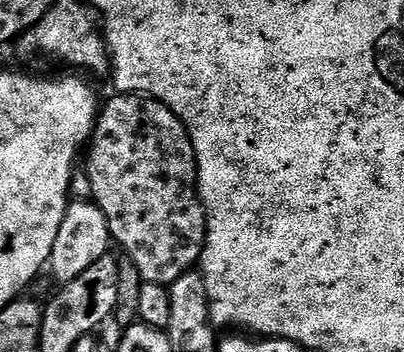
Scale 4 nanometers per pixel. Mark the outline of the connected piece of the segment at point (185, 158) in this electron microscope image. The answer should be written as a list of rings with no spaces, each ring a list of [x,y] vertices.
[[[115,94],[115,97],[108,104],[106,101],[100,107],[99,117],[95,120],[95,129],[91,131],[89,147],[85,152],[85,160],[86,156],[85,171],[89,174],[89,182],[91,183],[91,200],[101,210],[101,214],[105,214],[105,218],[109,222],[112,241],[116,245],[120,244],[127,251],[124,252],[126,259],[136,263],[137,270],[141,270],[141,278],[145,284],[157,282],[169,286],[173,282],[177,282],[177,278],[181,278],[181,274],[192,271],[202,261],[203,247],[207,241],[207,211],[203,209],[203,201],[200,200],[197,191],[199,171],[195,161],[195,151],[185,126],[179,121],[177,114],[173,114],[173,110],[169,110],[169,106],[157,102],[152,96]]]

